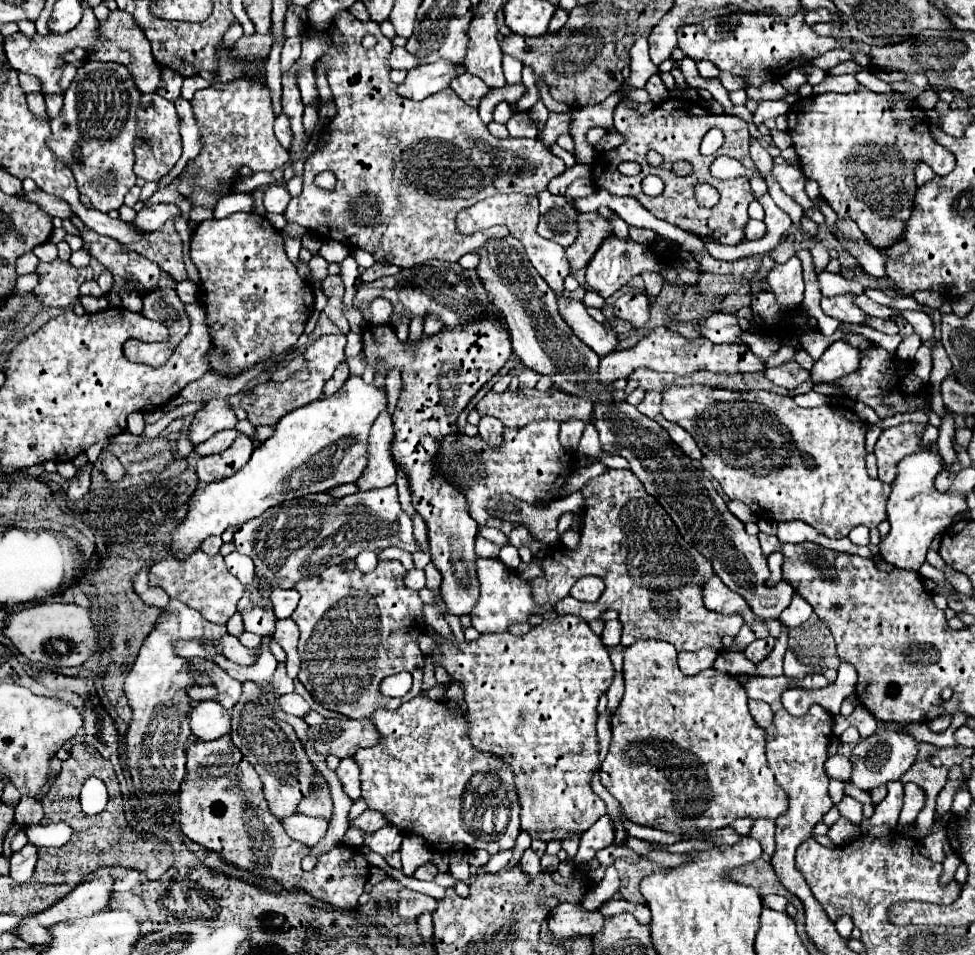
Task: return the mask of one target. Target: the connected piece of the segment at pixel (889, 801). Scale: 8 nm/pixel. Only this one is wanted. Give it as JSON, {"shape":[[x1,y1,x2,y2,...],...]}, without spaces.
{"shape":[[889,782,887,798,875,806,875,814,861,822,861,832,871,836,885,836,895,830,895,812,903,806,903,784]]}

